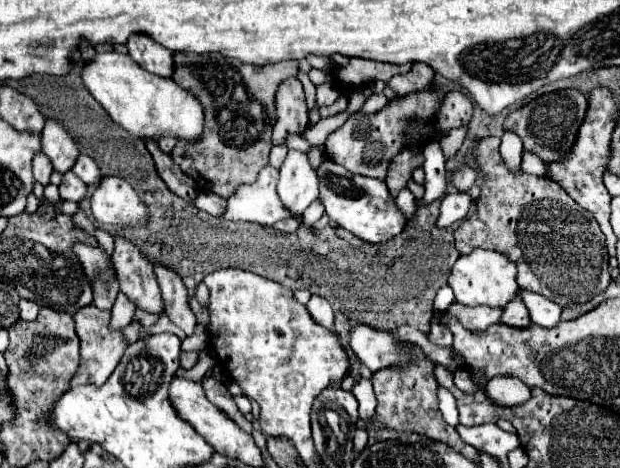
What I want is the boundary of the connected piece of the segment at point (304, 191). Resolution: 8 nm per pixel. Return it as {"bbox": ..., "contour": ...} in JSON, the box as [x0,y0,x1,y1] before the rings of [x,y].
{"bbox":[278,150,318,214],"contour":[[[288,150],[288,156],[280,168],[278,196],[282,204],[294,214],[302,214],[318,196],[318,176],[306,154]]]}

